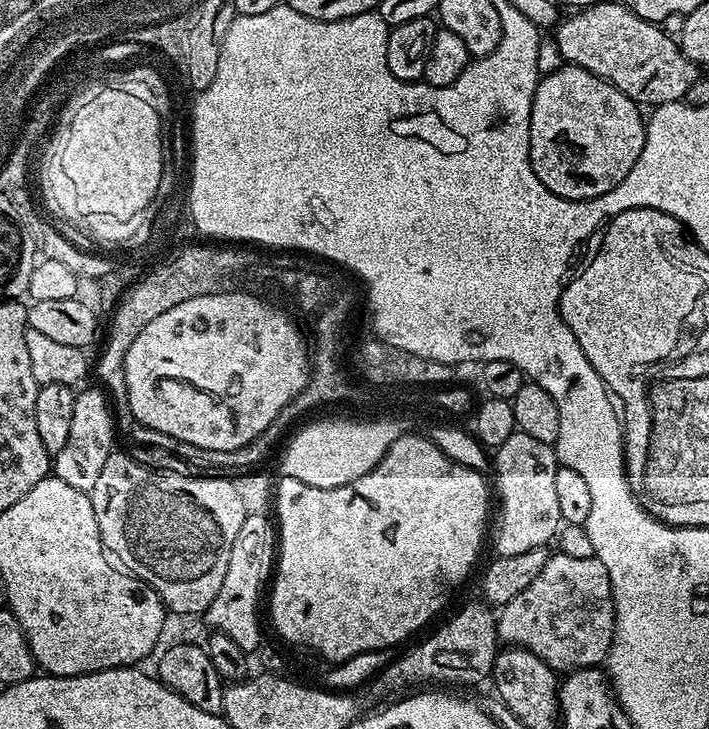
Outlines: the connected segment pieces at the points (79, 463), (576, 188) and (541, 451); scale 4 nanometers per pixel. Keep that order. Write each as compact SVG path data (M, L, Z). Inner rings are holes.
M99 387L83 388L76 392L70 418L70 434L66 434L66 446L55 452L50 468L58 478L62 478L62 482L74 486L74 490L91 493L98 482L102 466L106 466L106 458L110 458L114 450L115 444L112 443L116 440L116 424L112 421L113 405L109 397Z
M565 63L548 75L541 75L530 110L530 162L534 174L538 174L546 190L567 200L589 200L614 190L634 170L634 162L642 154L646 120L643 115L640 117L640 112L641 105L626 98L622 90L573 64Z
M518 430L510 434L510 438L506 438L506 442L502 442L500 448L495 449L494 456L496 456L496 484L494 480L494 488L500 491L500 521L496 524L496 533L491 533L490 544L496 547L494 550L496 556L509 556L510 554L526 554L526 550L534 550L535 548L542 548L552 543L557 539L558 533L562 527L562 521L560 515L558 514L558 501L556 488L554 487L554 474L558 467L558 461L556 458L555 447L546 442L538 442L538 438L530 438L530 434L522 434Z

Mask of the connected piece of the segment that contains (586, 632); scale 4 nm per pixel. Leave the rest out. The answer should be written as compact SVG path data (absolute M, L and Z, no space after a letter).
M557 551L538 570L538 578L499 609L496 634L501 645L530 650L556 673L567 674L607 661L615 625L614 598L606 566L595 556L570 558L570 554Z

